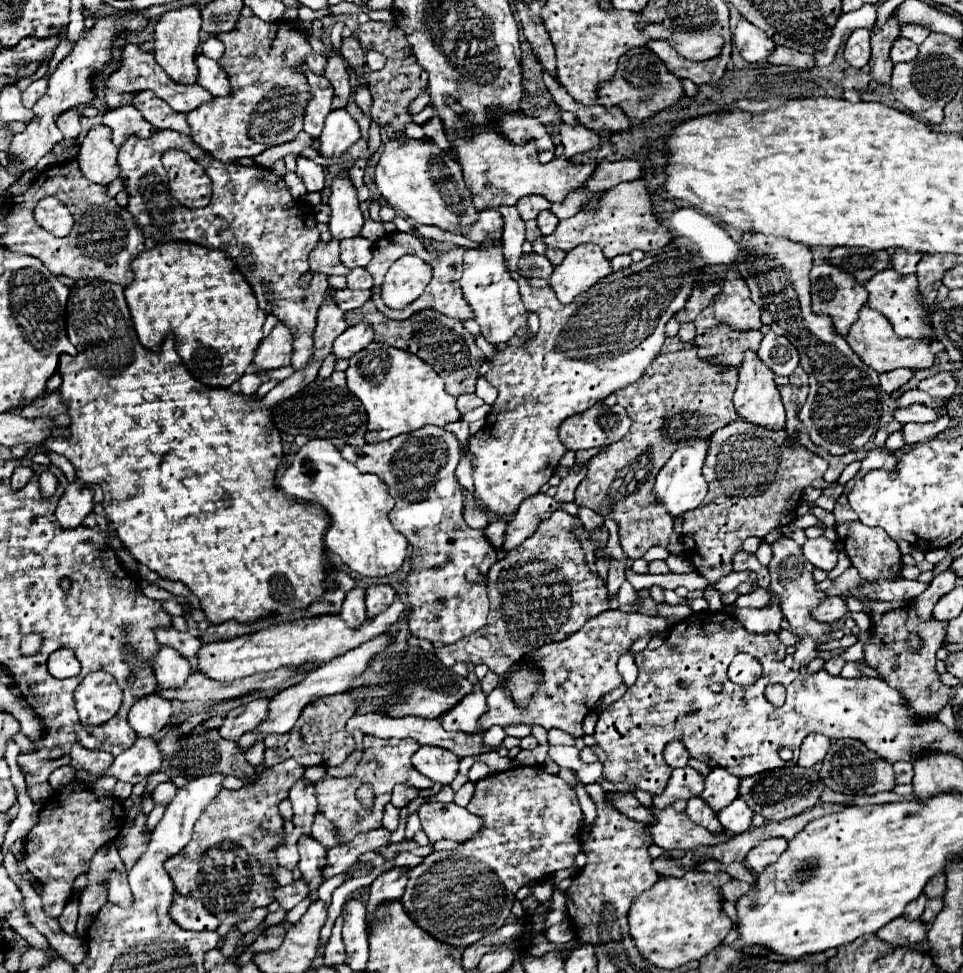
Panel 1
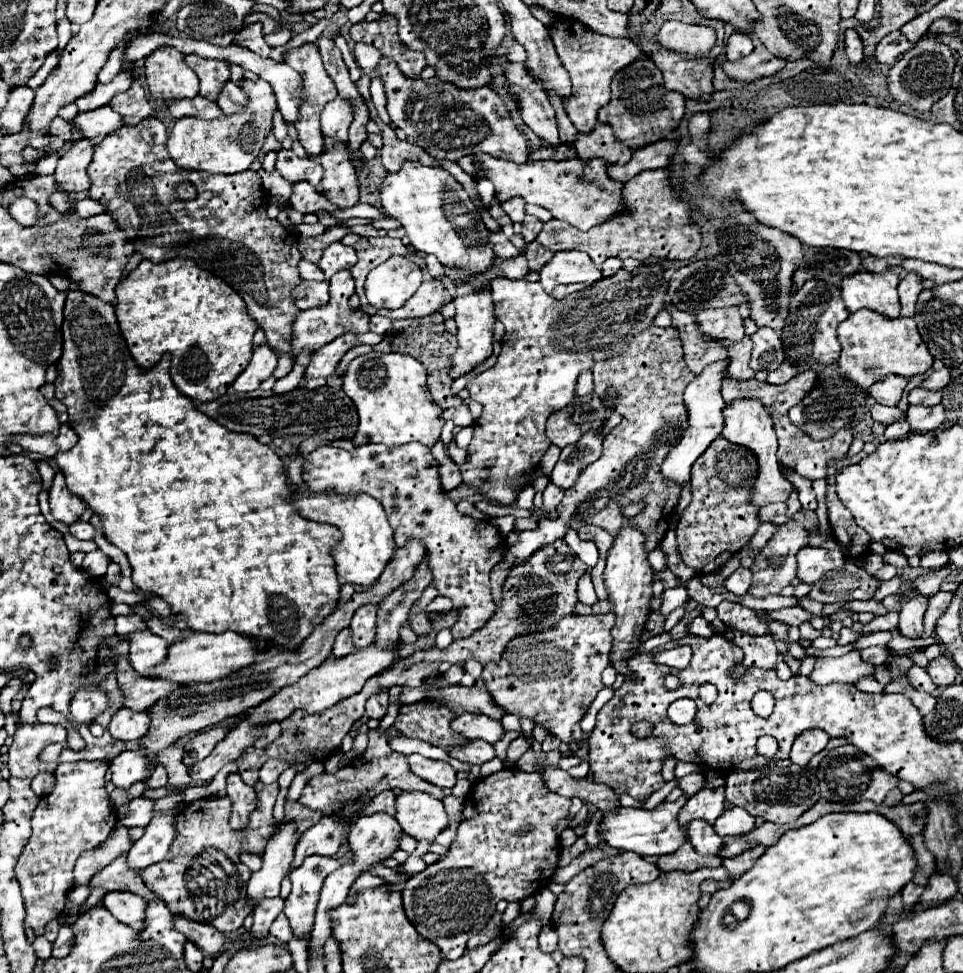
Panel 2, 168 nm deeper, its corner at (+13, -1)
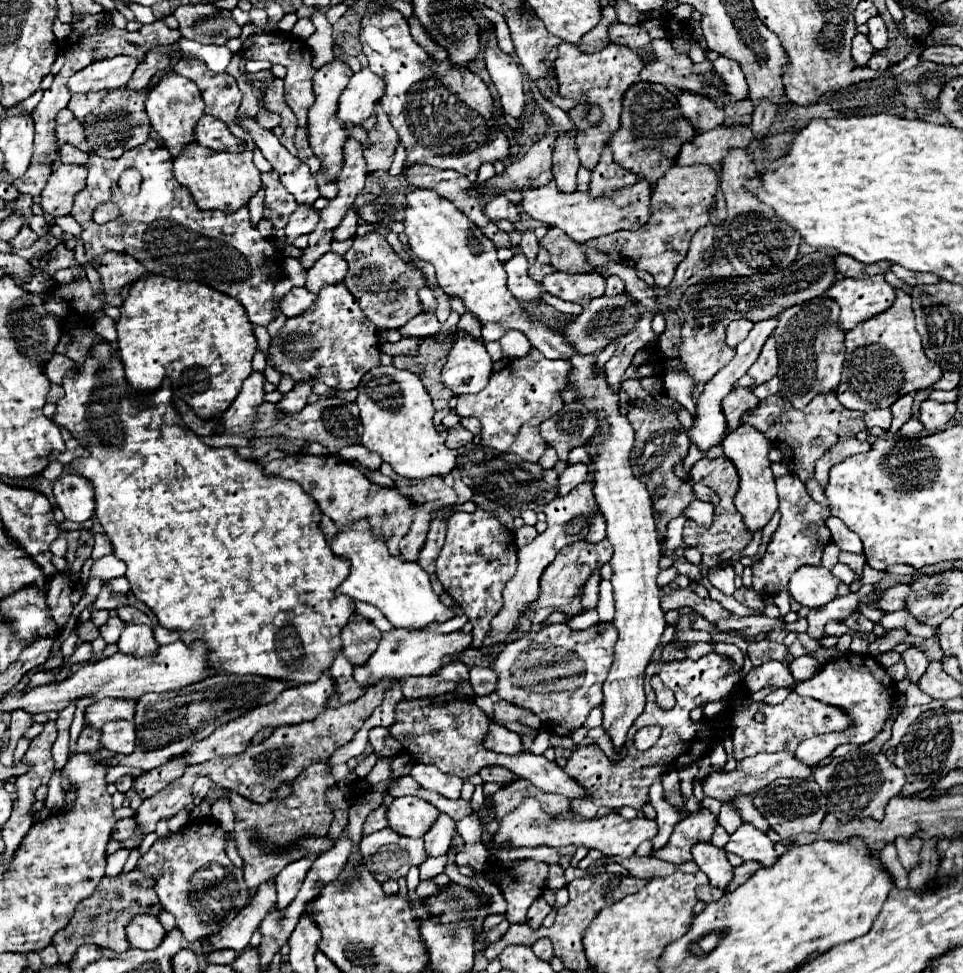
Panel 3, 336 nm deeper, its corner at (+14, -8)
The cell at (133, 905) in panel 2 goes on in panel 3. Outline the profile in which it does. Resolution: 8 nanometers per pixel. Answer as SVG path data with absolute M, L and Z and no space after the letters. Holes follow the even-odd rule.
M152 914L134 916L134 920L130 920L124 930L126 930L130 946L142 948L142 950L156 948L160 944L160 940L164 938L164 934L166 934L166 930L158 922L158 918L152 916Z

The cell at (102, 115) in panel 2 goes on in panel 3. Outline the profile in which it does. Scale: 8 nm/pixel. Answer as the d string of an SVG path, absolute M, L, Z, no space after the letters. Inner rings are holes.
M72 120L64 126L58 126L56 128L56 140L58 140L58 146L64 144L64 142L70 142L82 152L92 152L86 144L88 140L84 140L84 124L80 120Z

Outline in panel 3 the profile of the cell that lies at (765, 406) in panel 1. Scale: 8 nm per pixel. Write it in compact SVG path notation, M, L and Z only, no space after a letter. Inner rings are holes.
M742 424L740 428L736 428L736 432L728 432L722 440L722 448L724 454L734 462L738 474L740 474L740 490L734 498L734 506L738 508L738 512L744 516L744 524L748 526L750 532L760 530L770 518L772 514L778 510L778 494L776 494L776 484L774 484L774 474L770 470L770 440L758 432L756 428Z

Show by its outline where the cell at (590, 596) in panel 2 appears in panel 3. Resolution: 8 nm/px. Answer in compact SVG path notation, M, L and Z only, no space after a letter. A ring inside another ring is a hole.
M586 610L586 612L580 612L576 614L572 620L570 620L570 628L574 630L584 630L584 628L590 628L598 622L598 612L596 610Z

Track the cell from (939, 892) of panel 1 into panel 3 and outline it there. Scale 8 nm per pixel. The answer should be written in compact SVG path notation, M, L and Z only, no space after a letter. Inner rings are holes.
M898 838L894 844L898 850L898 860L906 868L906 872L912 872L912 868L920 862L922 840L920 838Z

